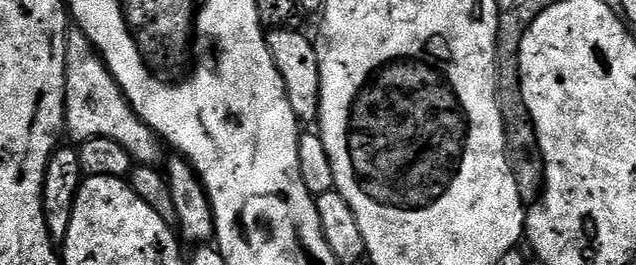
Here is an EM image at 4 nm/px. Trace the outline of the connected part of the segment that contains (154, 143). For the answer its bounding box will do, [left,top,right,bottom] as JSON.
[65,27,164,167]

